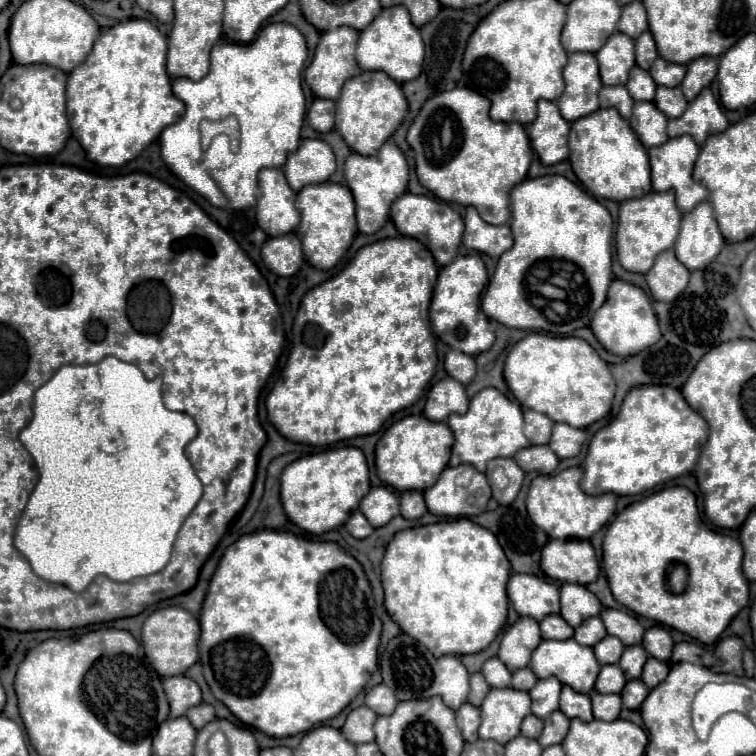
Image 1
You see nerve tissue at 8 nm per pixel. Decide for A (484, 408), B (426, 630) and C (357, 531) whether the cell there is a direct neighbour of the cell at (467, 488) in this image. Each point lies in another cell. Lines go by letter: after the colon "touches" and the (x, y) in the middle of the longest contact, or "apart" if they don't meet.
A: touches (469, 464)
B: touches (459, 517)
C: apart

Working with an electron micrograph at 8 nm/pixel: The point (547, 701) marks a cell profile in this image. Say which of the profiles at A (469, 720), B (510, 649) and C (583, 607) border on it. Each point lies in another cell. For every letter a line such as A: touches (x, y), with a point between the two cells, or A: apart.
A: apart
B: apart
C: apart

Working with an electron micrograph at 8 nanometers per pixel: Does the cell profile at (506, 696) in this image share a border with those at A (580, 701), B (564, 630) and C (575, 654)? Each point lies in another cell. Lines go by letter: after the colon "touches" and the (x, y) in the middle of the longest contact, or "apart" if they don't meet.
A: apart
B: apart
C: apart

